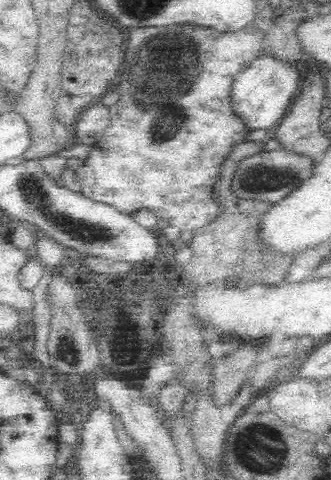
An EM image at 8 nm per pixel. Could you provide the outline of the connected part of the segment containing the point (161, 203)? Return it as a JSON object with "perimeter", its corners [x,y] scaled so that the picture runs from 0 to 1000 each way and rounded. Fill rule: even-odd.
{"perimeter":[[[764,46],[749,48],[731,60],[707,65],[665,63],[622,52],[586,52],[583,48],[520,48],[520,52],[502,54],[411,54],[390,58],[393,81],[387,81],[387,94],[381,94],[375,123],[366,133],[363,202],[356,202],[356,213],[329,225],[338,248],[302,290],[284,300],[284,313],[269,319],[266,331],[254,335],[254,346],[230,354],[236,373],[248,383],[245,404],[266,415],[335,427],[375,446],[396,448],[426,435],[453,438],[480,456],[508,463],[514,471],[529,471],[544,481],[583,483],[634,469],[647,460],[659,460],[662,452],[680,446],[683,429],[656,408],[650,385],[668,377],[674,344],[689,340],[701,315],[749,290],[749,281],[761,271],[743,258],[743,250],[713,231],[713,219],[701,208],[701,177],[713,156],[737,146],[743,133],[779,117],[785,102],[801,92],[813,60],[813,56],[801,60],[773,56]]]}

